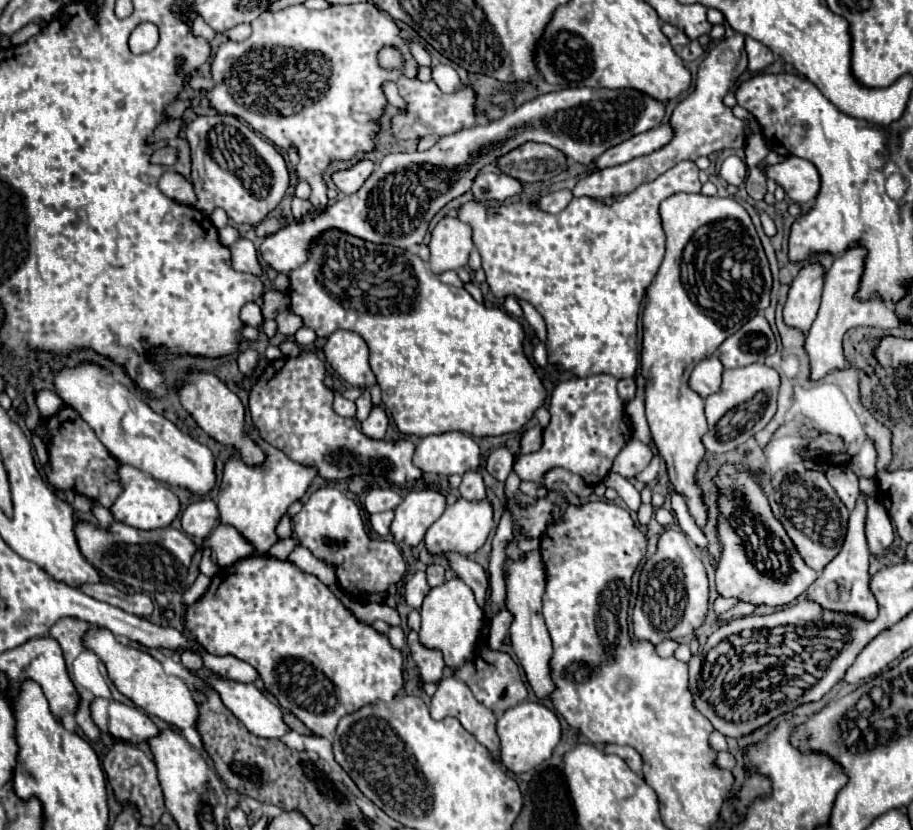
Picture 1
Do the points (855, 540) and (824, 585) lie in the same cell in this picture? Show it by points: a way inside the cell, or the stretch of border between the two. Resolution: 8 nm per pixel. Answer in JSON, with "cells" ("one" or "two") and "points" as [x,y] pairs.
{"cells":"one","points":[[837,563]]}

